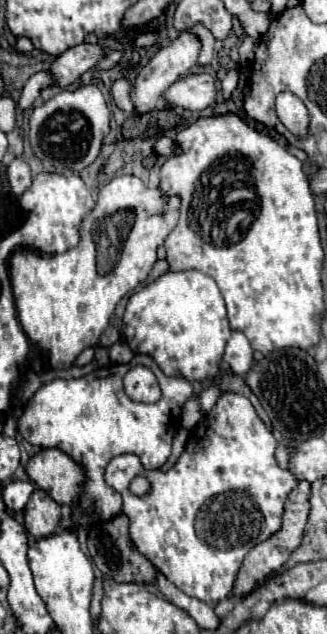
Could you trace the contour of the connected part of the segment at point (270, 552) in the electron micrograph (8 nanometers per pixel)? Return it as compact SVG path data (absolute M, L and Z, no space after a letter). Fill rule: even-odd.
M300 481L298 487L290 493L288 497L288 503L286 503L286 511L284 511L284 523L280 527L280 531L276 531L270 539L258 543L258 547L254 547L242 567L240 567L240 573L238 573L238 579L236 579L236 585L234 585L234 591L232 591L232 597L240 597L244 593L250 593L258 581L262 581L266 575L270 575L272 571L280 569L292 555L292 551L298 549L298 545L302 543L302 535L304 535L304 525L308 521L308 511L310 511L310 483L306 481Z

